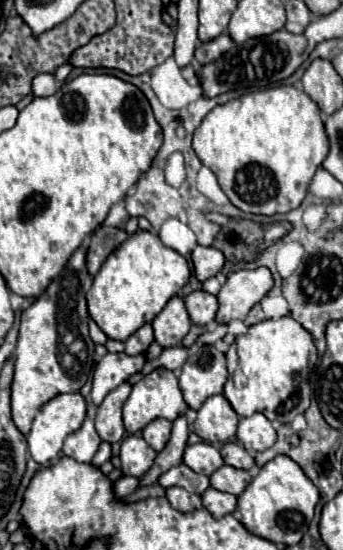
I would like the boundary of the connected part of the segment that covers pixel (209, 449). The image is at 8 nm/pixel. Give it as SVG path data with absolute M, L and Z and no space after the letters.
M201 441L201 443L189 445L185 449L183 463L187 467L191 467L195 473L213 475L213 471L217 471L223 465L223 457L221 457L219 449L215 449L211 443Z

